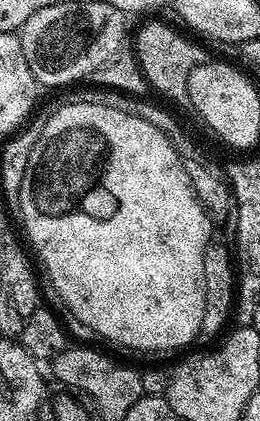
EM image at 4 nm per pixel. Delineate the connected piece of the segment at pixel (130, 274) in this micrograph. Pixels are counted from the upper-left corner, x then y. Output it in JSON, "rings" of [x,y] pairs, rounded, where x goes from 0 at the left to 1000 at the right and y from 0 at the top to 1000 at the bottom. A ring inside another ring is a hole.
{"rings":[[[262,240],[246,245],[235,259],[215,259],[173,285],[154,302],[146,321],[146,340],[131,340],[131,349],[115,359],[115,378],[100,387],[100,416],[85,425],[85,454],[77,456],[77,485],[69,489],[77,515],[92,523],[92,553],[108,561],[108,572],[123,580],[119,599],[154,608],[154,620],[169,627],[169,639],[185,646],[185,658],[200,665],[200,686],[223,703],[246,713],[246,724],[342,781],[354,791],[373,791],[385,800],[404,800],[415,810],[435,810],[446,819],[465,819],[477,829],[527,829],[538,838],[646,838],[658,829],[719,831],[750,800],[773,798],[769,779],[777,777],[777,736],[792,729],[792,672],[777,663],[777,606],[792,606],[792,587],[819,570],[823,537],[800,523],[792,501],[777,492],[777,482],[762,473],[762,463],[746,463],[746,444],[731,435],[731,425],[715,416],[715,397],[704,392],[704,378],[688,373],[685,359],[662,347],[654,328],[600,302],[581,299],[558,283],[538,283],[527,273],[500,273],[477,264],[442,261],[431,254],[381,249],[377,245],[346,245],[342,240]]]}

